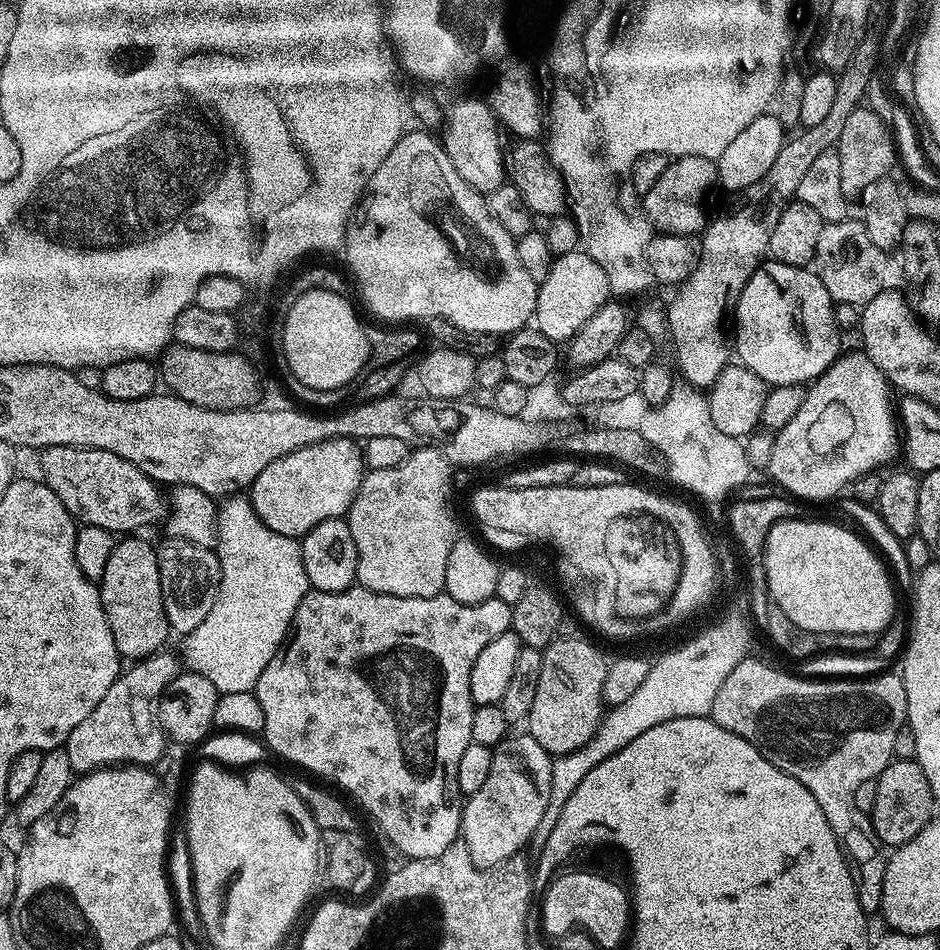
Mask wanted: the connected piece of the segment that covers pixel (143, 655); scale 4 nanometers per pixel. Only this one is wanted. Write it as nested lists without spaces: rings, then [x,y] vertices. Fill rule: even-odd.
[[[124,538],[116,545],[116,549],[110,554],[110,562],[106,562],[106,574],[98,582],[102,606],[106,618],[110,622],[110,634],[114,634],[114,646],[120,651],[121,657],[129,661],[137,662],[145,660],[149,656],[155,656],[160,648],[170,637],[166,610],[162,602],[162,582],[158,570],[158,558],[156,548],[148,545],[144,540],[132,540],[136,538]]]

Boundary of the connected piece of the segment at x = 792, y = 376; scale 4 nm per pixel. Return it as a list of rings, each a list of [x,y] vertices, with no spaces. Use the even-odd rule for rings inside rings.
[[[771,258],[765,259],[758,270],[746,282],[742,294],[734,309],[736,320],[736,340],[734,336],[734,352],[738,355],[739,363],[750,369],[758,378],[762,378],[769,386],[796,384],[807,385],[835,362],[841,355],[841,329],[836,326],[834,318],[834,301],[816,277],[815,271],[807,267],[786,266]]]

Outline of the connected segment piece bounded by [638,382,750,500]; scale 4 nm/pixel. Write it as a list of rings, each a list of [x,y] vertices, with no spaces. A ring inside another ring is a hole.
[[[687,382],[677,383],[662,403],[648,410],[638,430],[664,457],[667,475],[672,475],[673,482],[696,496],[720,500],[748,480],[750,465],[744,444],[714,426],[707,395]]]

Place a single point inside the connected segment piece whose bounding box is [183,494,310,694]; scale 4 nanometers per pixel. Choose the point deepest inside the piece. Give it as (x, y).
(262, 577)

